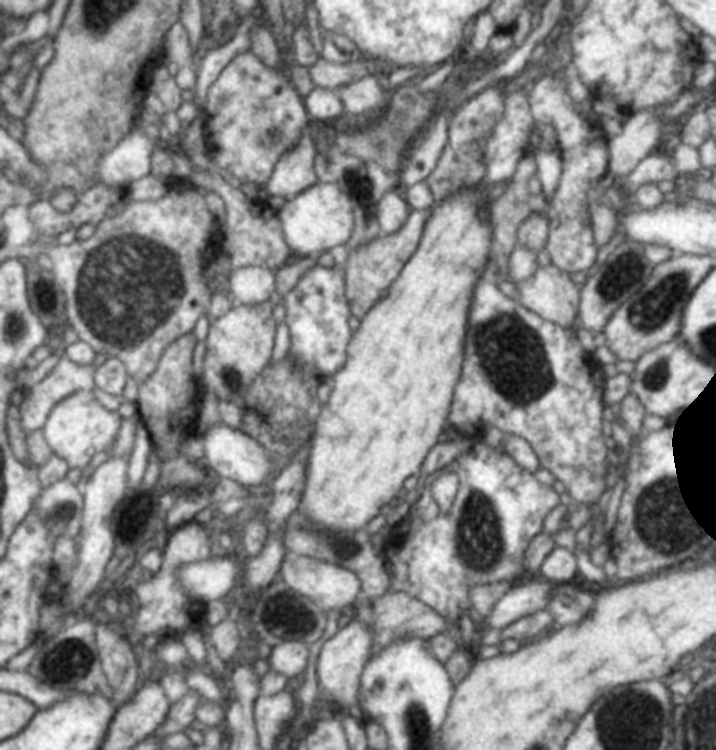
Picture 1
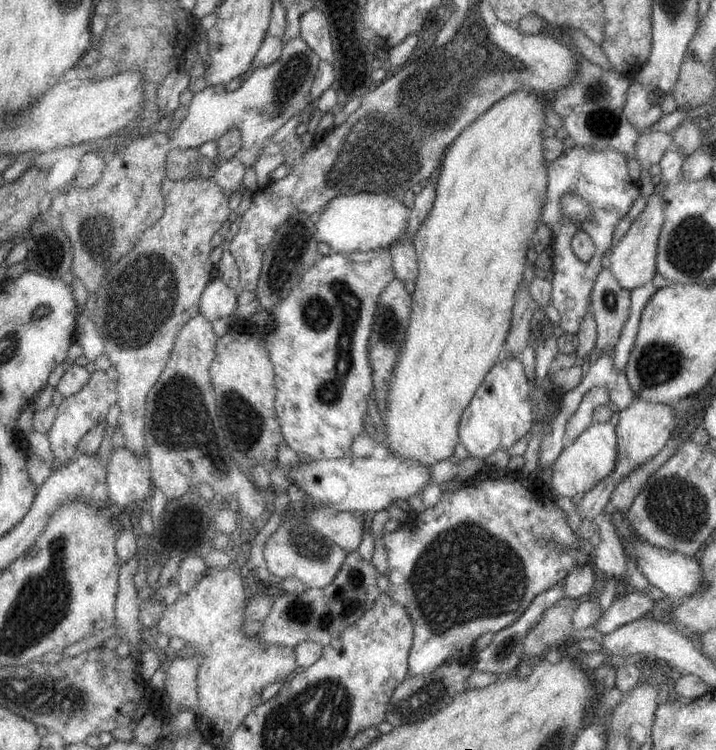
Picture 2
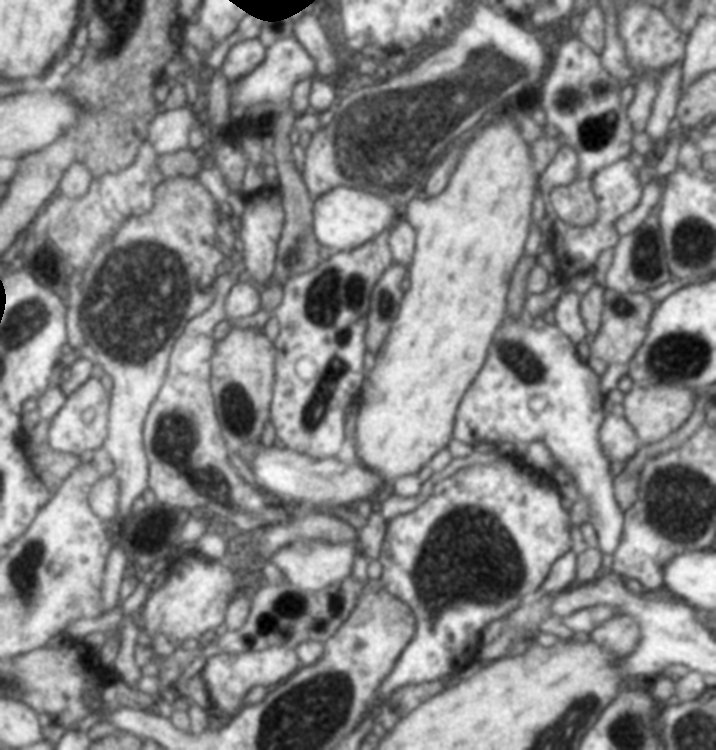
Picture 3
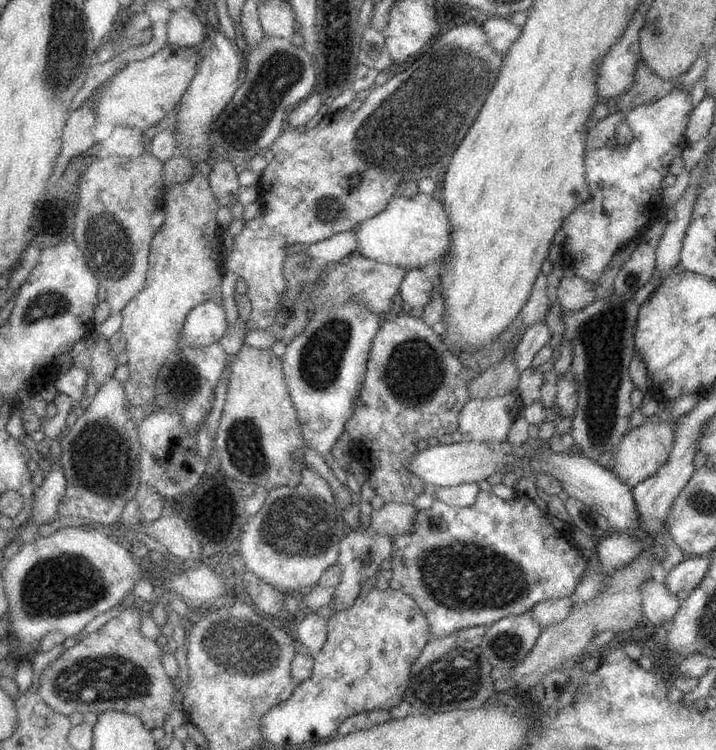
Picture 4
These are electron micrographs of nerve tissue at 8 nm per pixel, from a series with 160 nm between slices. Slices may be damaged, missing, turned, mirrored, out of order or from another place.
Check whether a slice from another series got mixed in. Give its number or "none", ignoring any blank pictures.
none

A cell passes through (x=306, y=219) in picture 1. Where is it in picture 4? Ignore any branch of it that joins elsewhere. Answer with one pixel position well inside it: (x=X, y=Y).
(x=412, y=233)

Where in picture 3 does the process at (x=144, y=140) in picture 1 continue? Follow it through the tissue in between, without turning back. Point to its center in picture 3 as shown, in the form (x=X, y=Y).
(x=169, y=131)

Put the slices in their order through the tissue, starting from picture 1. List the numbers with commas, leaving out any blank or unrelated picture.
1, 3, 2, 4

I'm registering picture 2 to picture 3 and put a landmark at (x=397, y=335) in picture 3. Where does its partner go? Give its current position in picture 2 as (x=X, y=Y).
(x=398, y=337)

